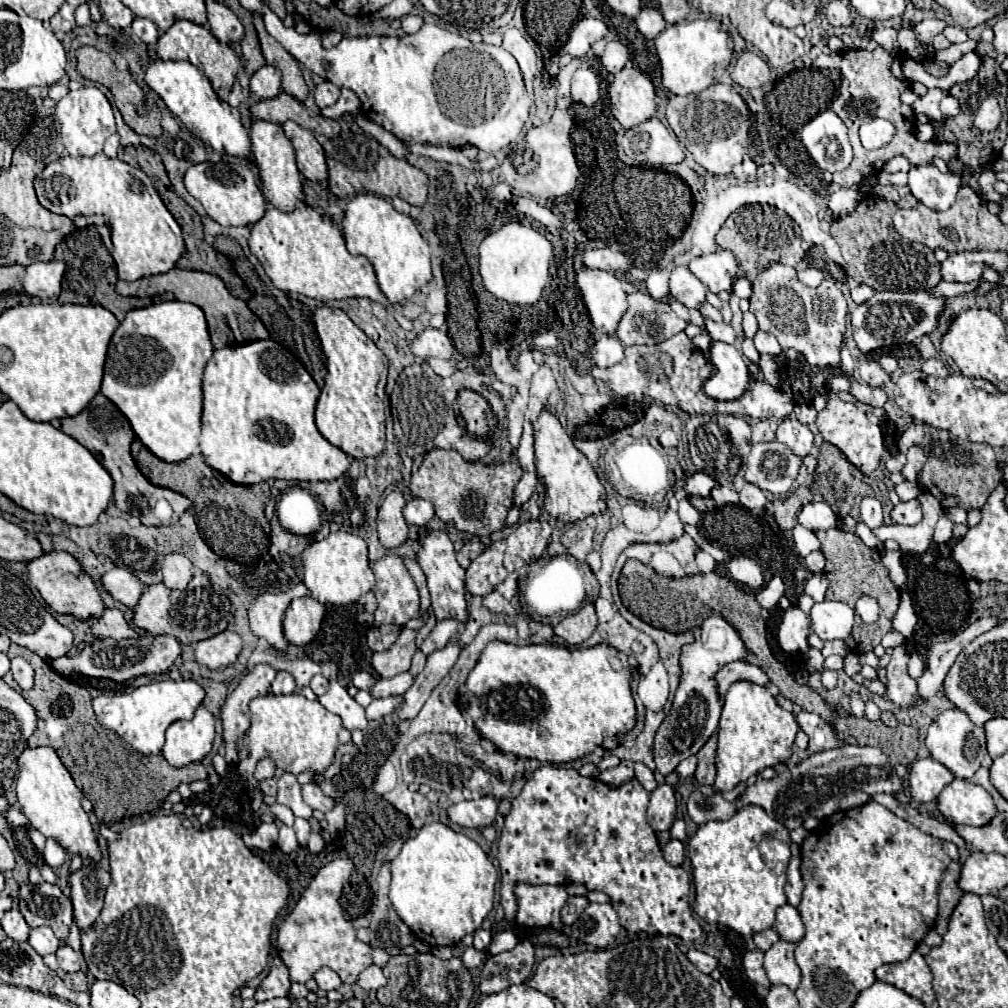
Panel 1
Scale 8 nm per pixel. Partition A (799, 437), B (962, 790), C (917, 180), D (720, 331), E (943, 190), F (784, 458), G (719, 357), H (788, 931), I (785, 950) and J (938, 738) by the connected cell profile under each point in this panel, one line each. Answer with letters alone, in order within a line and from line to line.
A
B
C E
D
F
G
H
I
J

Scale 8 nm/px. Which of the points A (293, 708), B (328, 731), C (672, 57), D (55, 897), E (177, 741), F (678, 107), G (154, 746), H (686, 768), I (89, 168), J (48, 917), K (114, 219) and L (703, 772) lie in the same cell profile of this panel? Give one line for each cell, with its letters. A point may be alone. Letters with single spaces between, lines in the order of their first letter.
A B
C
D J
E
F
G
H
I K
L

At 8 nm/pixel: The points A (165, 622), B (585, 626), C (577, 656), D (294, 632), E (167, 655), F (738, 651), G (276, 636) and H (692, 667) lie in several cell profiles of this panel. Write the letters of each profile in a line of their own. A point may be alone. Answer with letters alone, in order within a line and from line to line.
A
B
C
D
E
F H
G

